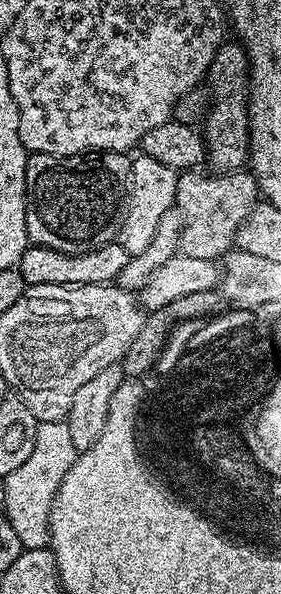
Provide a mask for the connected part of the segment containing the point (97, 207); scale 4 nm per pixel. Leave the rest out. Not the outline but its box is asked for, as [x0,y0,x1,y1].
[25,151,132,255]

